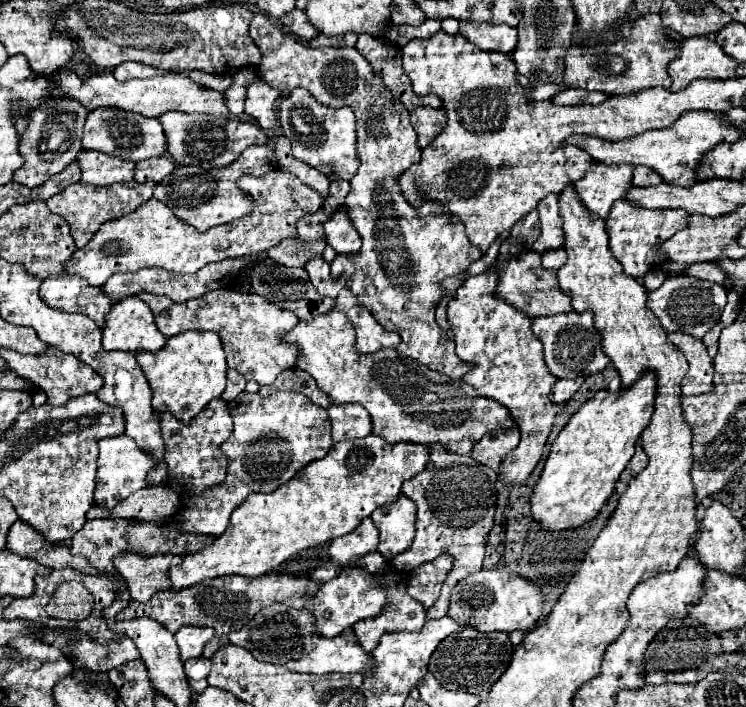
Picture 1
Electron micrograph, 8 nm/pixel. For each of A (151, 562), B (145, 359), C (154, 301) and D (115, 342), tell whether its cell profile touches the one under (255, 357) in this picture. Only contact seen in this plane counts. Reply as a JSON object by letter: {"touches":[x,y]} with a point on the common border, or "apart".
{"A":"apart","B":{"touches":[206,330]},"C":{"touches":[164,309]},"D":{"touches":[158,329]}}

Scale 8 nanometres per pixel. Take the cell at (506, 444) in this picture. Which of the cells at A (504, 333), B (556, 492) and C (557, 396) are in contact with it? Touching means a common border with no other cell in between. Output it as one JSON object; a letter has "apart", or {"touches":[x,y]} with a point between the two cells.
{"A":{"touches":[511,450]},"B":"apart","C":"apart"}

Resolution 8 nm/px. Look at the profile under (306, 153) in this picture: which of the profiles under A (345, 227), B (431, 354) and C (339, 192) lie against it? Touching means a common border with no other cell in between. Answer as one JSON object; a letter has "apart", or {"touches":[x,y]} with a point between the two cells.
{"A":"apart","B":{"touches":[332,107]},"C":{"touches":[341,179]}}

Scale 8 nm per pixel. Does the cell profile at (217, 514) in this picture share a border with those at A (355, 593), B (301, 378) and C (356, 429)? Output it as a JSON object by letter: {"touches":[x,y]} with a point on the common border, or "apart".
{"A":"apart","B":{"touches":[294,391]},"C":{"touches":[330,425]}}

